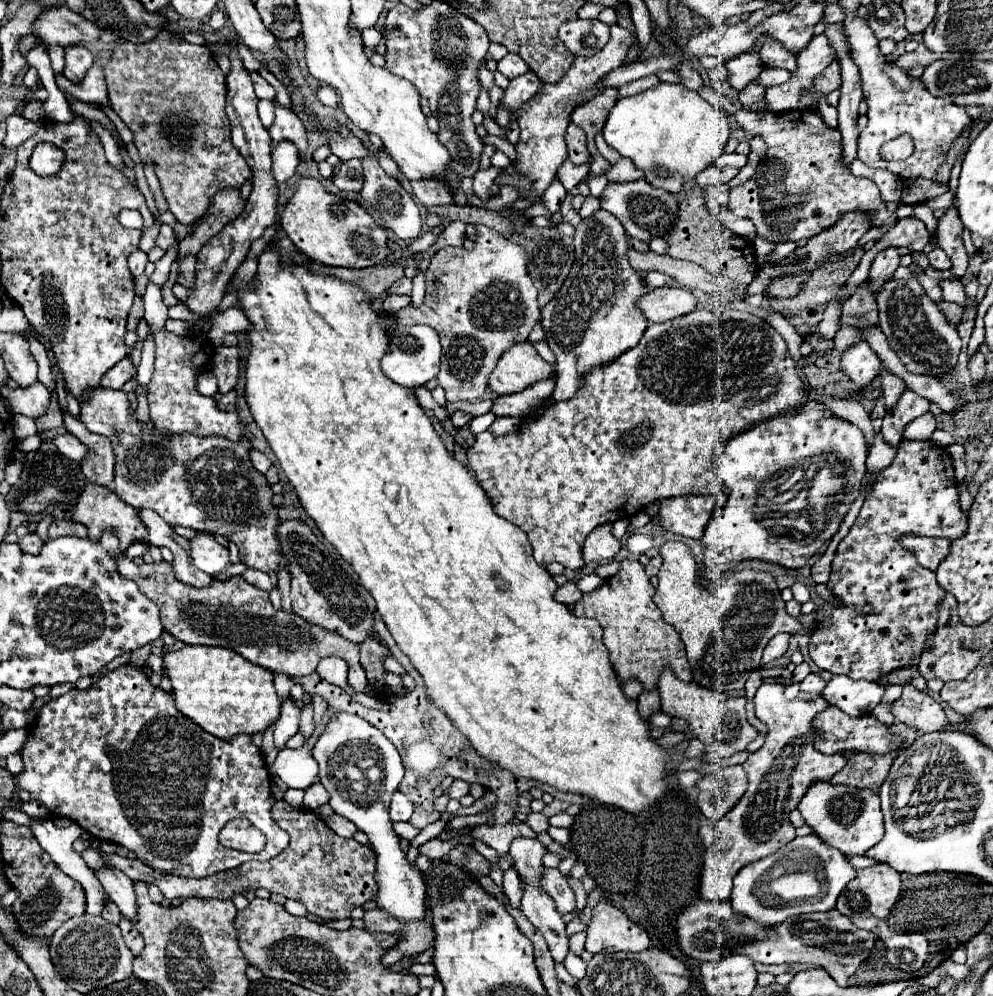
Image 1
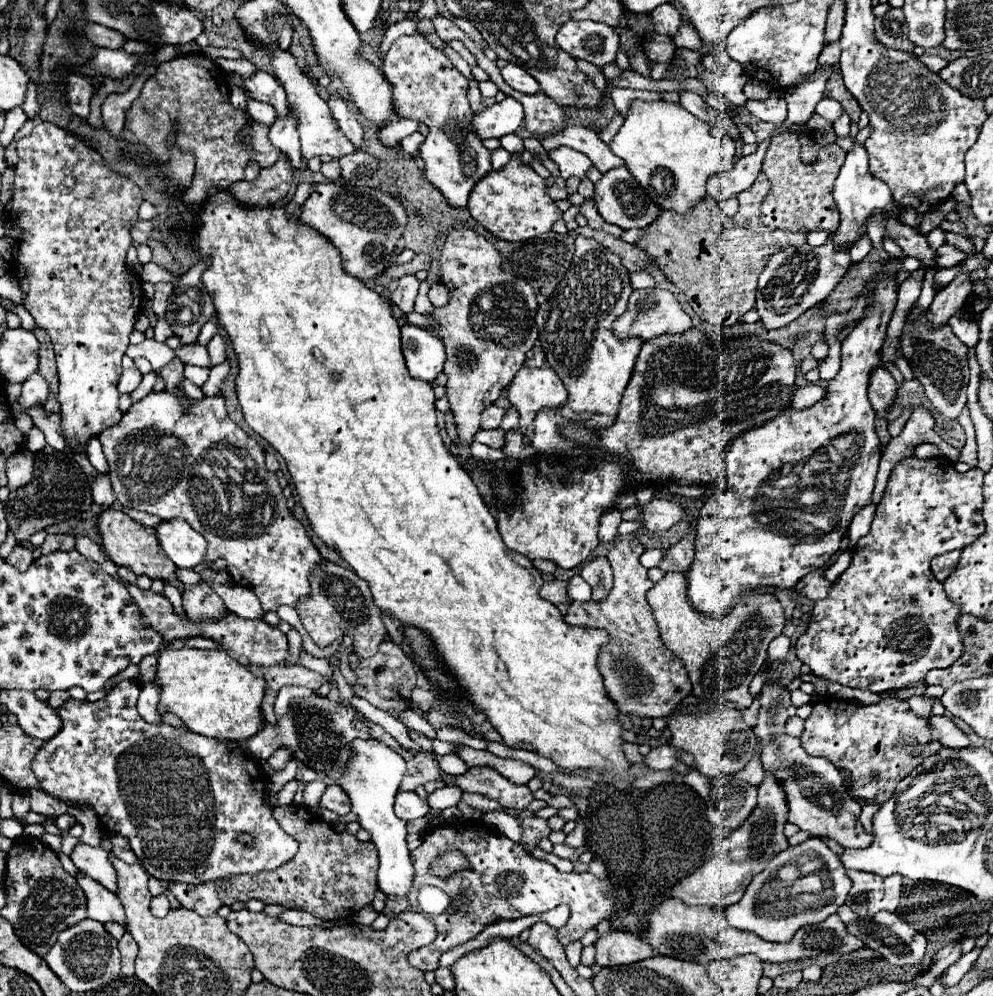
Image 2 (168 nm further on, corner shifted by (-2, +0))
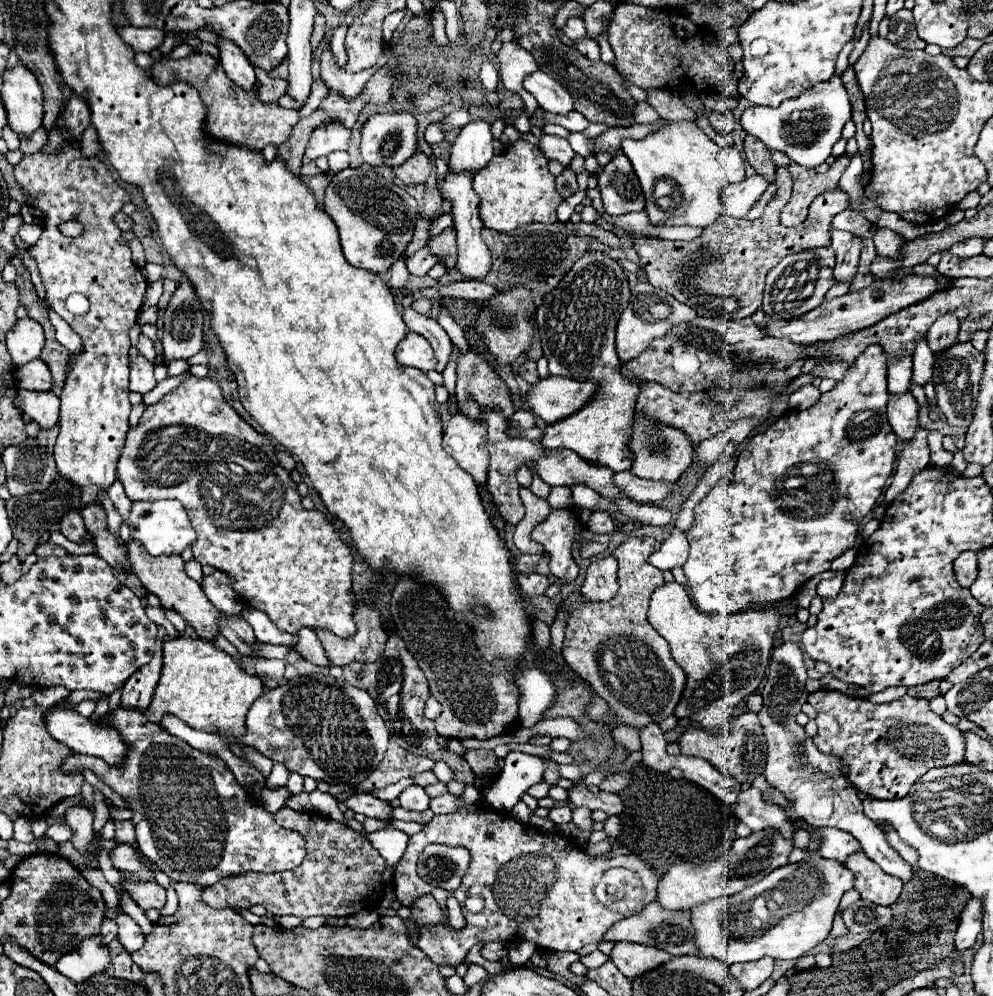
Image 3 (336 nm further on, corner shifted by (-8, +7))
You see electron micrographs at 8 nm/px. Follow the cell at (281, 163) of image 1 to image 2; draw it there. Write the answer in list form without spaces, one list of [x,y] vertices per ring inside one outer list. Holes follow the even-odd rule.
[[[291,113],[287,119],[275,119],[275,123],[269,129],[271,143],[289,159],[293,169],[301,167],[301,147],[299,147],[299,133],[295,127],[295,119],[291,119]]]

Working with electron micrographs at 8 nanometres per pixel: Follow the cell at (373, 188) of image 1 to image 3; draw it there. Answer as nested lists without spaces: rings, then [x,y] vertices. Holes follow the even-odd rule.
[[[327,44],[327,48],[323,48],[323,54],[319,56],[319,66],[321,66],[321,78],[323,82],[333,88],[333,90],[339,90],[343,94],[343,98],[347,100],[353,100],[363,84],[373,76],[373,70],[363,70],[363,72],[347,72],[343,70],[337,62],[335,62],[335,56]]]

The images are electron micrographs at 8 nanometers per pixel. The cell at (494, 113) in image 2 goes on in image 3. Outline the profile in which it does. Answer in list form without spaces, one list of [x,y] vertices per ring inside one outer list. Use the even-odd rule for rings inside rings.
[[[483,120],[469,122],[449,148],[449,172],[473,172],[473,176],[493,158],[491,126]]]

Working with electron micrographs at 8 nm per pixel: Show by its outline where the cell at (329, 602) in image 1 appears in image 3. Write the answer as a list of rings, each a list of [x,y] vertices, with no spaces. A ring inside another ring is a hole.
[[[367,602],[357,606],[357,634],[349,640],[341,640],[331,632],[317,632],[327,658],[335,666],[347,666],[351,662],[373,662],[381,658],[387,642],[387,634],[379,622],[379,610]]]

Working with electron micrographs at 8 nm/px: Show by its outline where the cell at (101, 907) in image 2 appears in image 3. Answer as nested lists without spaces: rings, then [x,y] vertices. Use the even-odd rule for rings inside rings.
[[[117,910],[117,912],[115,912],[115,922],[117,922],[117,926],[119,926],[117,938],[119,938],[119,942],[123,944],[123,948],[125,948],[129,954],[133,954],[137,948],[141,948],[141,946],[145,944],[145,936],[141,934],[141,928],[139,928],[139,926],[135,924],[135,920],[129,918],[125,912]]]

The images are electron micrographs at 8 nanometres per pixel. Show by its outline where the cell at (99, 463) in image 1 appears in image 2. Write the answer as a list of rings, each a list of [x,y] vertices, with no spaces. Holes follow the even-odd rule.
[[[95,473],[93,483],[91,483],[91,491],[93,491],[93,501],[97,505],[111,505],[115,501],[109,473]]]

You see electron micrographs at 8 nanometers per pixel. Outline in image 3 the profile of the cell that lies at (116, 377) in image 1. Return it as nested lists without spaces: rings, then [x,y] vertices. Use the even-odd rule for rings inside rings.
[[[133,352],[131,362],[129,362],[129,390],[147,394],[149,390],[155,388],[155,378],[153,378],[153,362],[149,362],[143,354]]]

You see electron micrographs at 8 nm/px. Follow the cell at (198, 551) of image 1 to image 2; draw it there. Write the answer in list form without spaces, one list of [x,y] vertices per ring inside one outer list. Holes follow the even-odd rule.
[[[163,521],[155,531],[163,551],[177,567],[195,569],[205,561],[207,541],[187,521]]]

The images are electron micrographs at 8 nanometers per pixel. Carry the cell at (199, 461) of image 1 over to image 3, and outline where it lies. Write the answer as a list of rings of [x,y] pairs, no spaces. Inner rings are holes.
[[[187,376],[175,390],[171,390],[169,394],[165,394],[157,404],[147,406],[143,416],[139,418],[139,424],[135,428],[129,430],[127,434],[127,442],[125,442],[125,452],[121,452],[121,460],[119,460],[119,480],[125,488],[125,494],[129,500],[161,500],[161,498],[173,498],[179,500],[187,514],[189,520],[193,522],[193,528],[197,532],[197,540],[193,542],[193,558],[199,564],[209,564],[225,574],[229,574],[231,578],[231,586],[235,590],[235,594],[245,600],[251,608],[257,608],[261,612],[265,612],[271,622],[287,634],[297,634],[301,628],[311,628],[311,630],[329,630],[335,636],[341,638],[351,638],[357,632],[353,614],[357,610],[357,600],[351,592],[351,568],[353,568],[353,554],[349,550],[349,546],[343,542],[341,532],[327,522],[325,514],[315,510],[315,512],[307,512],[301,504],[301,496],[297,492],[297,484],[291,480],[289,472],[285,468],[279,466],[277,458],[275,458],[275,446],[271,444],[271,438],[265,434],[259,434],[253,426],[249,426],[223,398],[219,386],[209,380],[209,378],[197,378],[197,376]]]

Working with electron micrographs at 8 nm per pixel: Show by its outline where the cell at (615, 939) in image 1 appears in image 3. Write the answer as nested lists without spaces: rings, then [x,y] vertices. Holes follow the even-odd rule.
[[[621,942],[613,948],[611,960],[621,970],[623,976],[627,976],[629,980],[635,980],[635,978],[643,976],[645,972],[651,972],[651,970],[659,968],[661,964],[669,962],[671,956],[669,956],[669,952],[661,952],[659,948]]]

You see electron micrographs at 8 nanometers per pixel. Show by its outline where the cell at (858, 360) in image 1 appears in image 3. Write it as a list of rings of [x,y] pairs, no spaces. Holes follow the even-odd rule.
[[[911,392],[901,396],[891,396],[887,404],[887,416],[893,432],[903,440],[913,440],[919,428],[919,404]]]

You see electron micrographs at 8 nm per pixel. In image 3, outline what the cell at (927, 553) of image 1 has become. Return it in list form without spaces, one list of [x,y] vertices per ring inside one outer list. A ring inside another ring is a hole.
[[[963,552],[963,556],[955,560],[955,576],[963,588],[969,588],[973,584],[973,580],[977,578],[977,554],[975,552]]]

